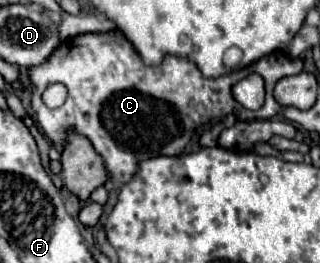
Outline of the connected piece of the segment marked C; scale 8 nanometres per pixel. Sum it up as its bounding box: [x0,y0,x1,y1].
[27,29,303,183]

